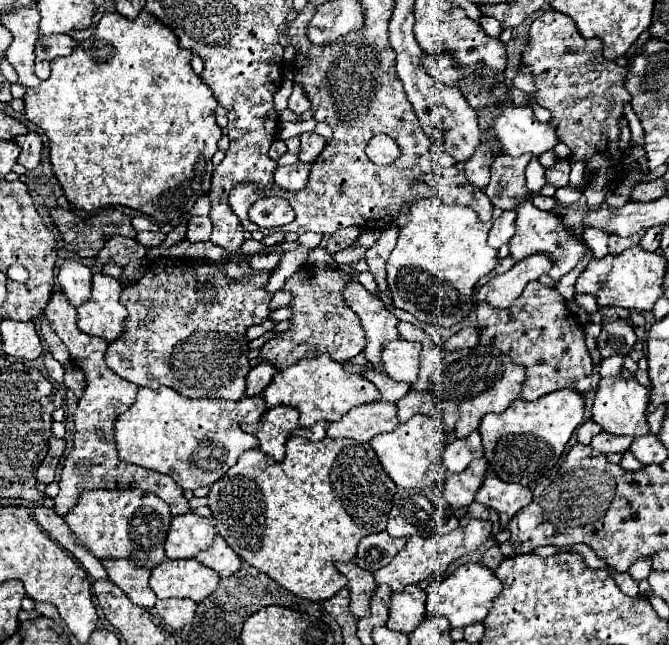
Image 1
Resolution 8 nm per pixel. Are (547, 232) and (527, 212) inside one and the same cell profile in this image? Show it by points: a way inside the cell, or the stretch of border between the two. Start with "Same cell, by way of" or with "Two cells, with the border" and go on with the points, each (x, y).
Same cell, by way of (537, 221)

